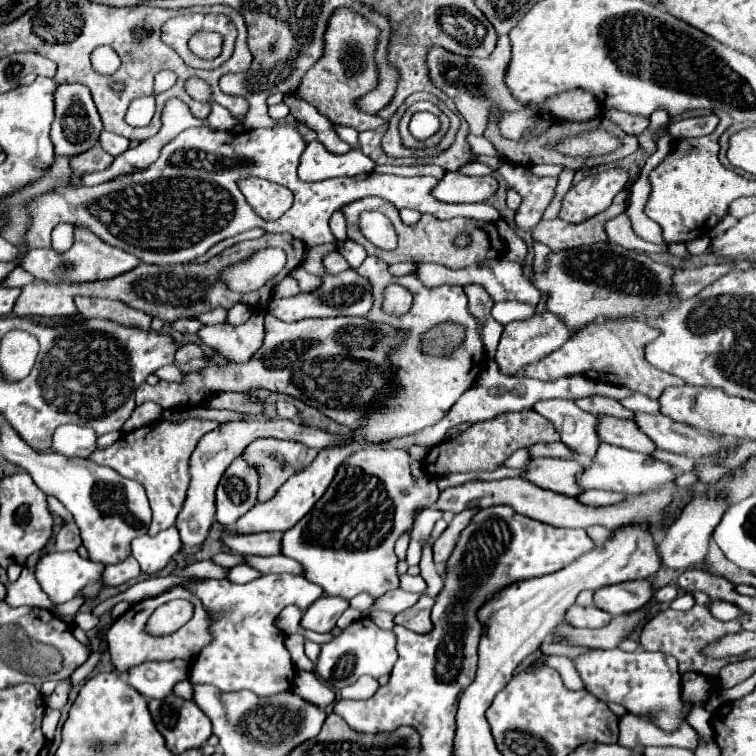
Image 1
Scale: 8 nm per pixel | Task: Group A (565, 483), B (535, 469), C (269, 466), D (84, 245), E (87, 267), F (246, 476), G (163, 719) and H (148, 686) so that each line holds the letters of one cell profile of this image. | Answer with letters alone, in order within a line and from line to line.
A B
C
D E
F
G
H

